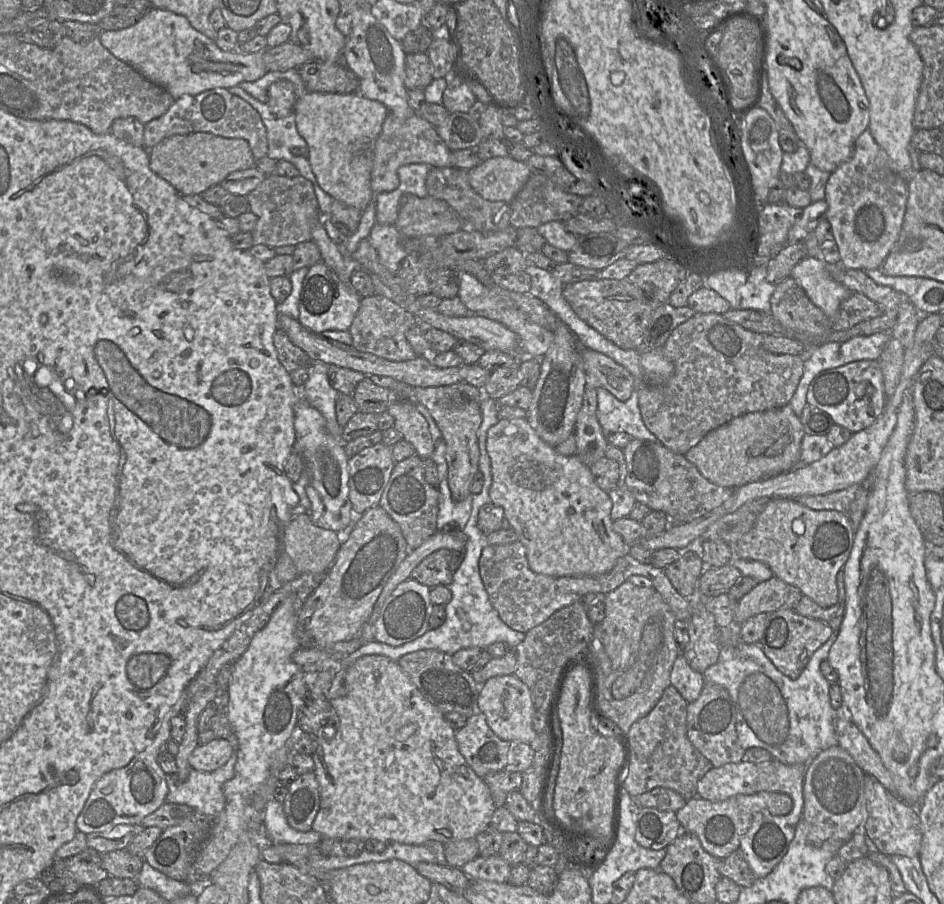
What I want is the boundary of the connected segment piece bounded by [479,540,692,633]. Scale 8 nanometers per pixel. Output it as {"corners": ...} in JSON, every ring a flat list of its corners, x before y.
{"corners":[[517,540,510,544,487,545,482,550,479,559,479,572,489,601,502,621,510,628,523,633,543,623,557,610,581,601,588,593,607,594,627,581,631,575,648,578,652,582,652,587,670,606,677,620,687,622,692,615,690,601,676,591,663,569,656,568,650,563,641,563,629,553,620,557,614,567,604,574,553,577,536,573,530,569,526,548]]}

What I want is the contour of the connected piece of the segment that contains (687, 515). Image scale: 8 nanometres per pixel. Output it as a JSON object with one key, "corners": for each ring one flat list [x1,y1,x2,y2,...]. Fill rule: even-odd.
{"corners":[[633,438,623,449,623,453,627,468,625,483,636,501,646,504,651,510,664,512,672,523,686,523,702,517,722,505,732,495,733,488,710,482,684,455,671,451,659,441]]}

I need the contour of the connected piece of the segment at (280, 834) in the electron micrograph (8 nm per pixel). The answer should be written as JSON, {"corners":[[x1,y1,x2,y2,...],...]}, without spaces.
{"corners":[[270,799,265,808,265,827,272,843,295,843,306,845,318,845,322,836,311,829,298,831,292,828,284,812,284,803]]}

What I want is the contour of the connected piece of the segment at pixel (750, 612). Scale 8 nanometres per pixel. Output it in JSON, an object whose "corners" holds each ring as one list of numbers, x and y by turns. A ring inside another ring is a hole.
{"corners":[[776,576,759,582,737,603,734,625,739,626,747,619,760,613,771,613,786,607,789,586]]}

